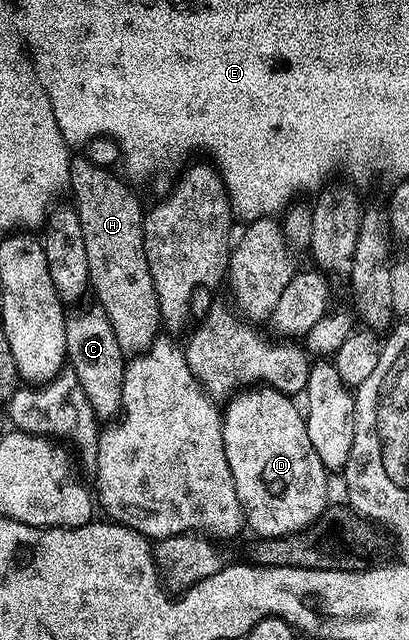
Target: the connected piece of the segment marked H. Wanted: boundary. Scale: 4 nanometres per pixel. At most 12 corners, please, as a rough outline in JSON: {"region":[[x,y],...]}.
{"region":[[87,157],[71,162],[90,292],[123,354],[160,336],[145,205]]}

